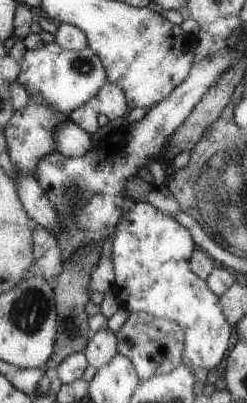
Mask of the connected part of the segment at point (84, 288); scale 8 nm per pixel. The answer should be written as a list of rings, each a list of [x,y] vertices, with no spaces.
[[[102,245],[96,247],[85,246],[81,251],[72,254],[72,257],[64,262],[63,271],[56,278],[57,284],[53,291],[55,292],[57,304],[57,337],[52,356],[43,366],[45,374],[52,375],[66,357],[82,351],[92,335],[92,331],[88,327],[89,316],[84,308],[90,299],[90,275],[97,266],[101,248]]]

